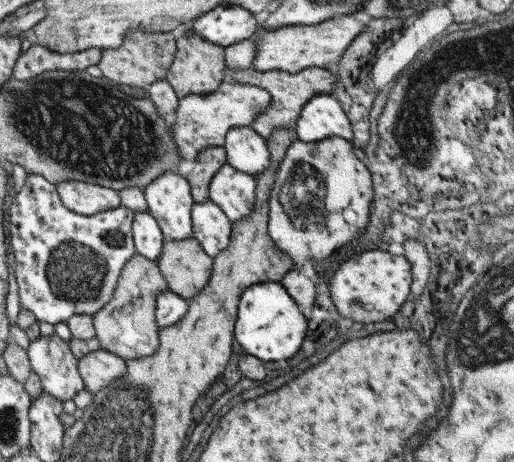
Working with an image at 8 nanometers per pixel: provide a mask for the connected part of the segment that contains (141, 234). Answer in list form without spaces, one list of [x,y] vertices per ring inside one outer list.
[[[148,211],[134,213],[132,234],[136,253],[157,262],[163,253],[163,243],[167,237],[163,235],[157,220]]]

